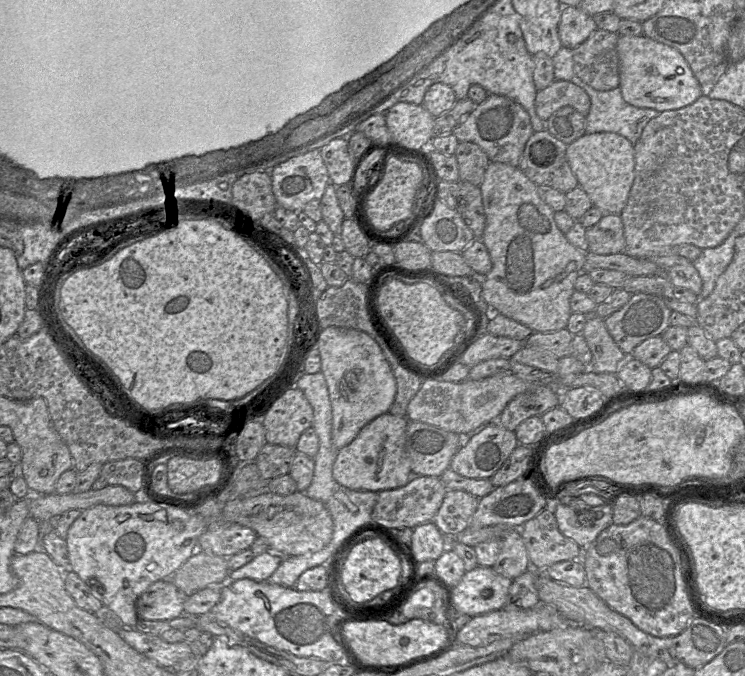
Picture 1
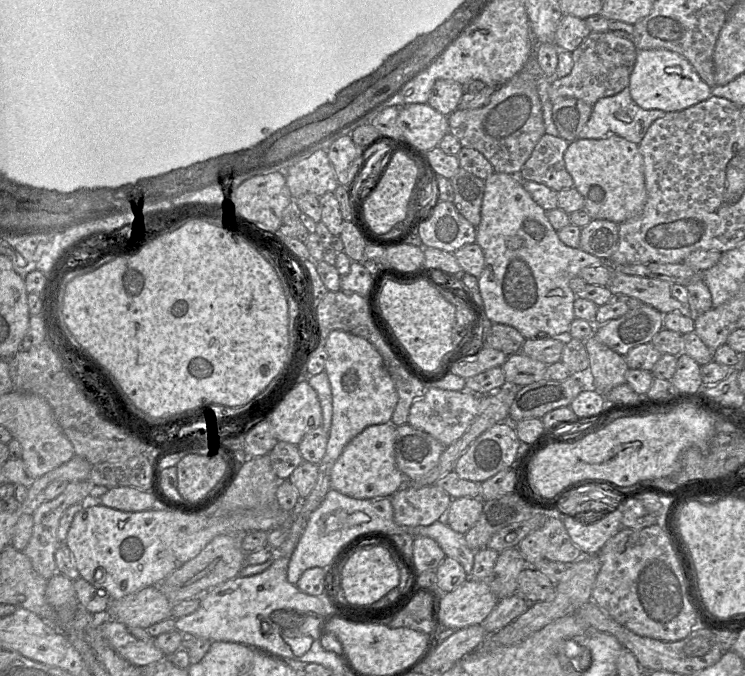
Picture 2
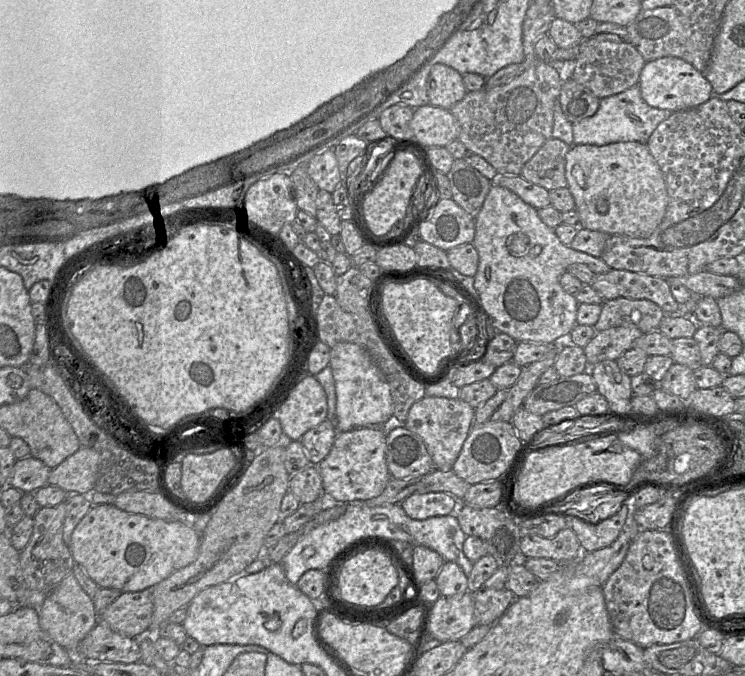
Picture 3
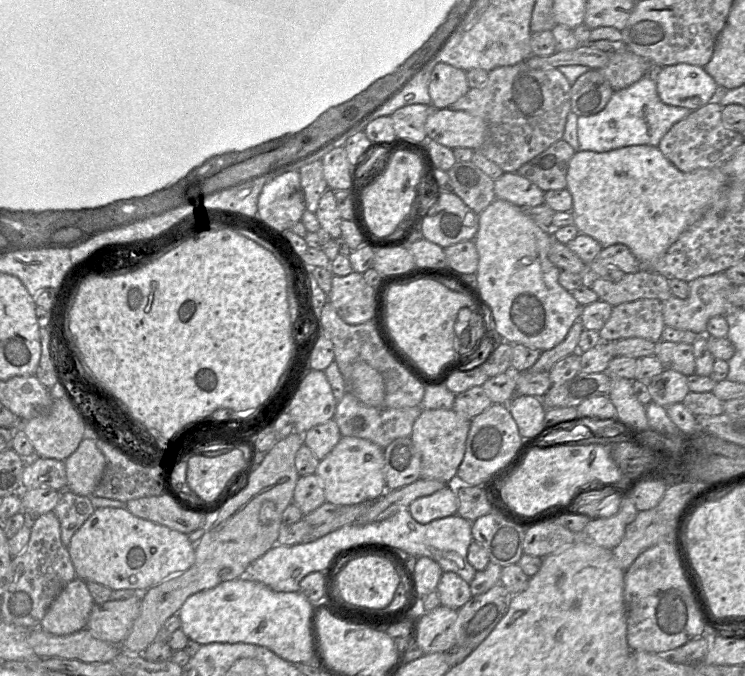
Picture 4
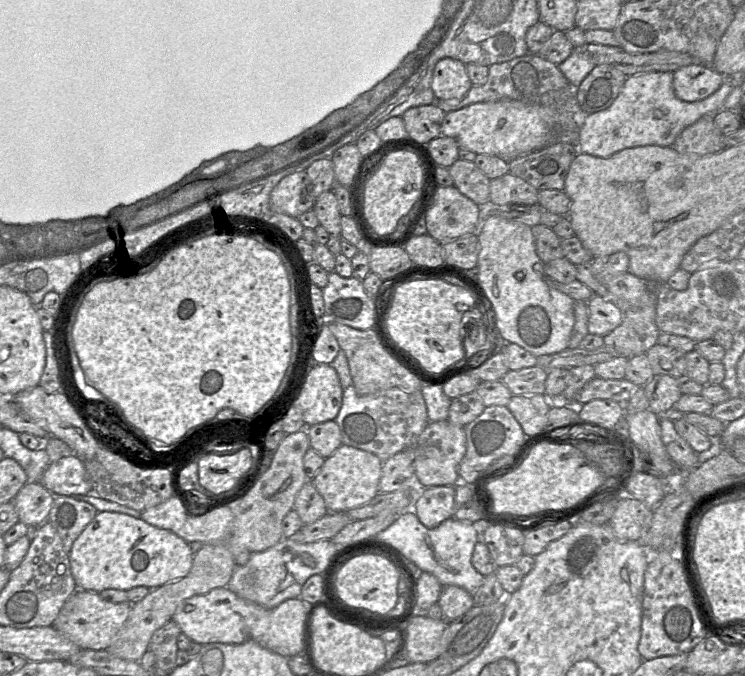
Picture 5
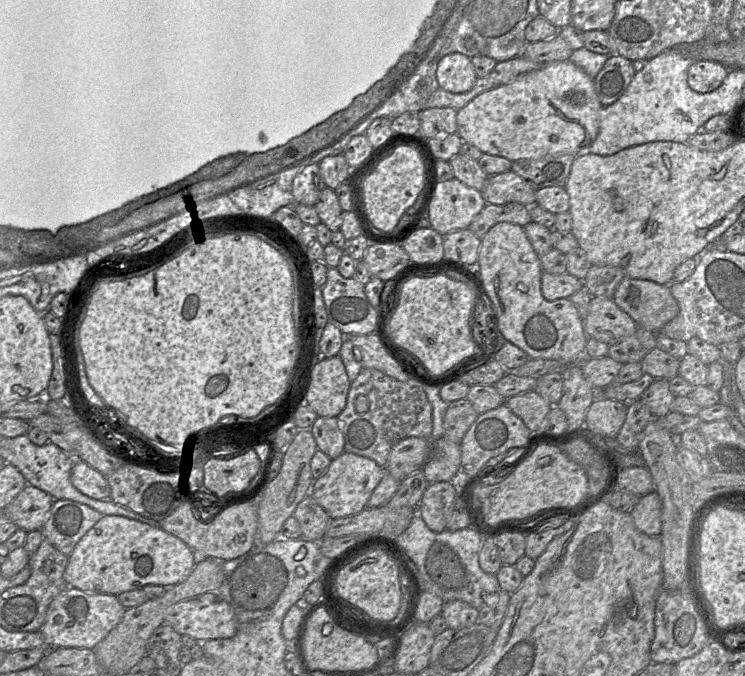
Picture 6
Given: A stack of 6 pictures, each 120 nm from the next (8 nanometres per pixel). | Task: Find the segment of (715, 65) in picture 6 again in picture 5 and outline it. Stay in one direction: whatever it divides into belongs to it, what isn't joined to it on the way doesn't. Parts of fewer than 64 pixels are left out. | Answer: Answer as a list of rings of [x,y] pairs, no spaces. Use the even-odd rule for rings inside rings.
[[[703,64],[684,66],[673,72],[675,95],[687,102],[706,99],[717,91],[724,81],[722,74]]]

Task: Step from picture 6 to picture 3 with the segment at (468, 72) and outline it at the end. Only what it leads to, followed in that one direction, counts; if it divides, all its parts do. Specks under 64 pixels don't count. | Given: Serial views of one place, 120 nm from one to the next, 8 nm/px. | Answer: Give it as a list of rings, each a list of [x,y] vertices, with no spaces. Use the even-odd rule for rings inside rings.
[[[436,64],[427,80],[427,94],[431,105],[450,110],[467,93],[463,75],[444,64]]]

